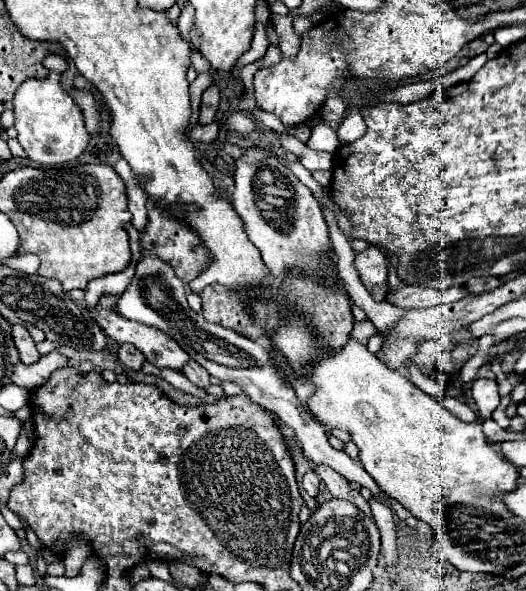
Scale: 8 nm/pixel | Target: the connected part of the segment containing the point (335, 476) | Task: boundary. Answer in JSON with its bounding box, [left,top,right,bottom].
[312,463,374,521]

